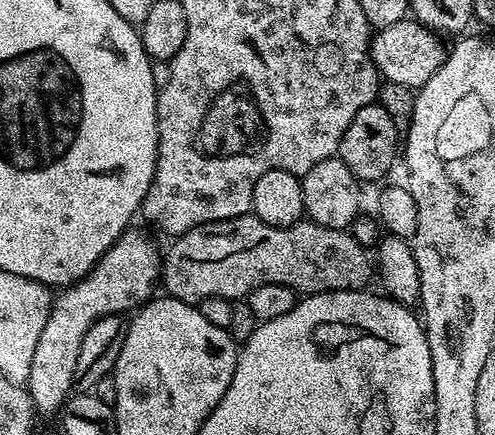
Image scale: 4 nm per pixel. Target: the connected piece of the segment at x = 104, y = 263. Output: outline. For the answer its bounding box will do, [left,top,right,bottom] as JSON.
[25,231,163,414]

